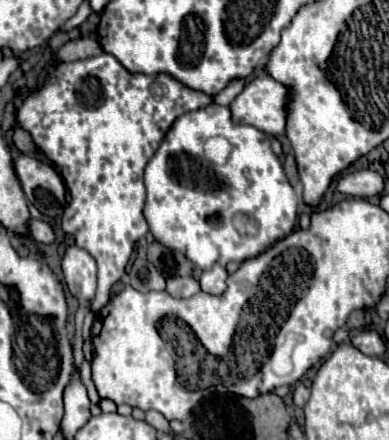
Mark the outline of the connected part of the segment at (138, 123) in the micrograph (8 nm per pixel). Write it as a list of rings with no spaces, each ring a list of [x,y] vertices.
[[[101,53],[97,57],[89,57],[85,61],[73,63],[57,63],[57,67],[47,77],[45,85],[31,93],[21,107],[17,109],[17,121],[23,129],[27,129],[35,141],[35,145],[47,155],[47,159],[57,167],[61,173],[69,193],[71,203],[63,213],[63,231],[75,237],[75,243],[89,251],[97,261],[97,295],[91,303],[91,311],[97,313],[109,301],[109,289],[113,283],[121,279],[133,247],[139,237],[143,237],[149,227],[143,217],[143,203],[145,203],[145,185],[143,185],[143,169],[149,159],[159,149],[165,133],[171,129],[177,117],[187,111],[203,109],[213,103],[213,97],[195,89],[189,89],[175,81],[169,75],[157,75],[167,85],[167,95],[157,101],[151,91],[149,83],[155,77],[143,73],[129,73],[113,55]]]

